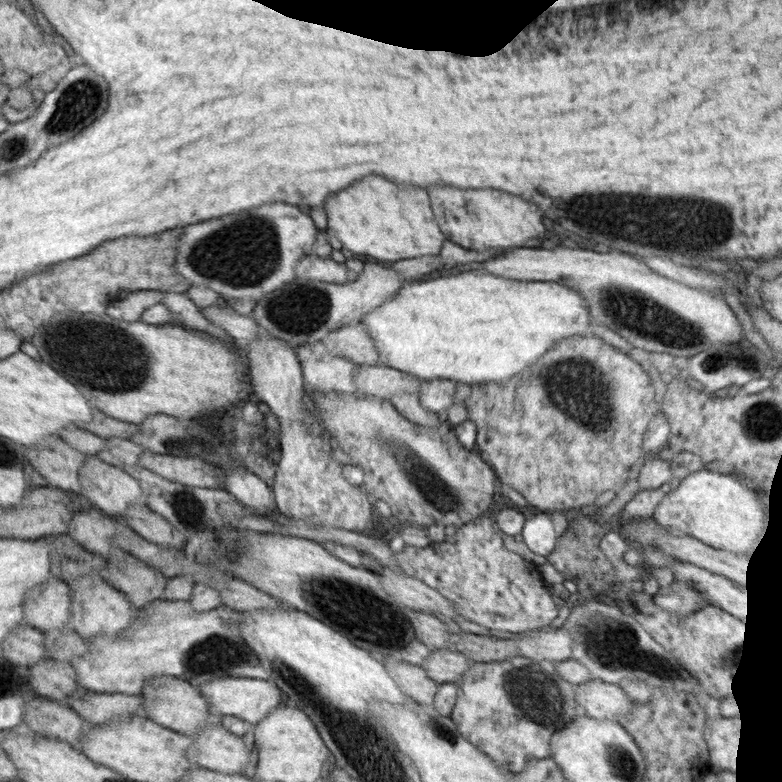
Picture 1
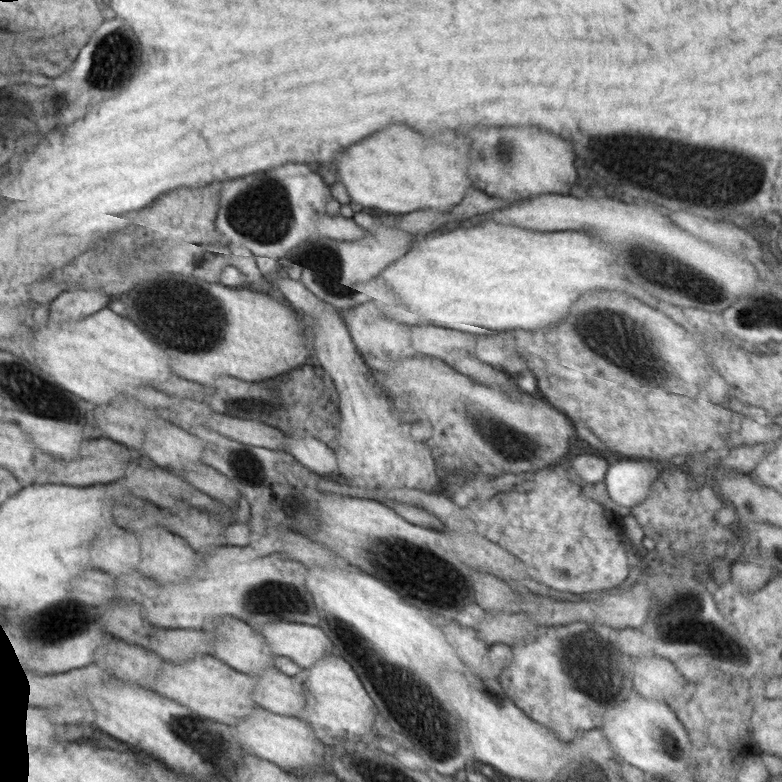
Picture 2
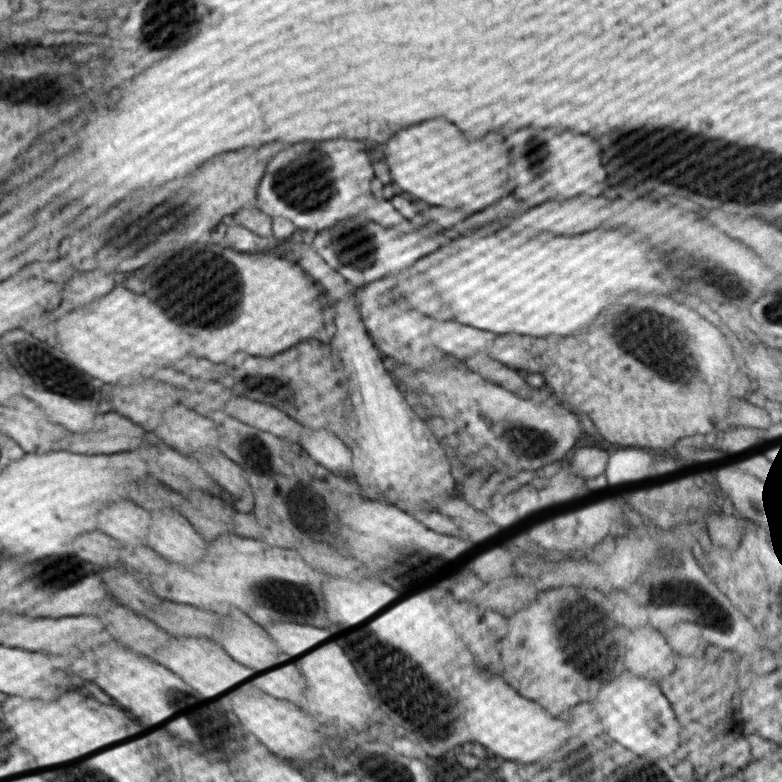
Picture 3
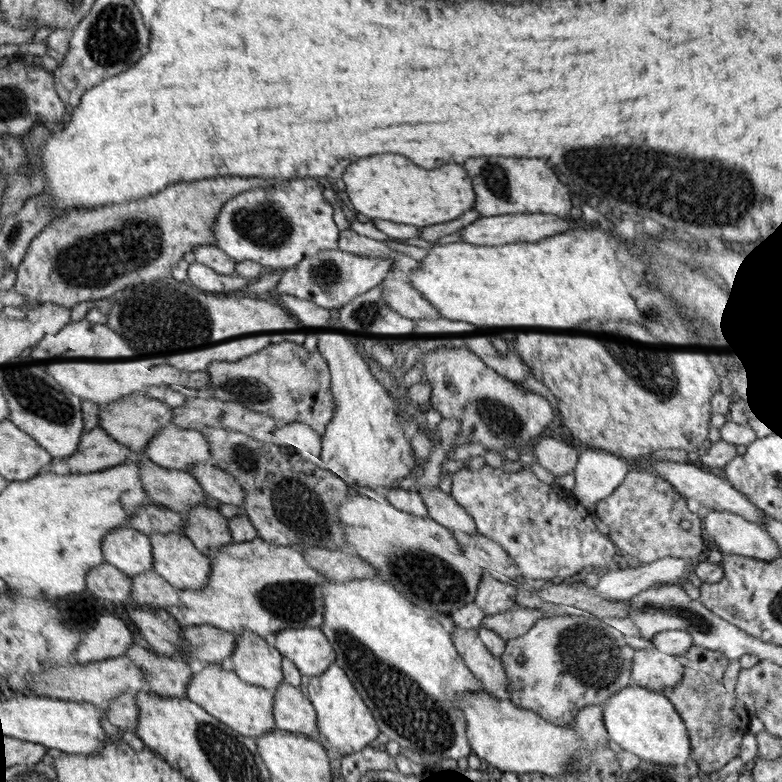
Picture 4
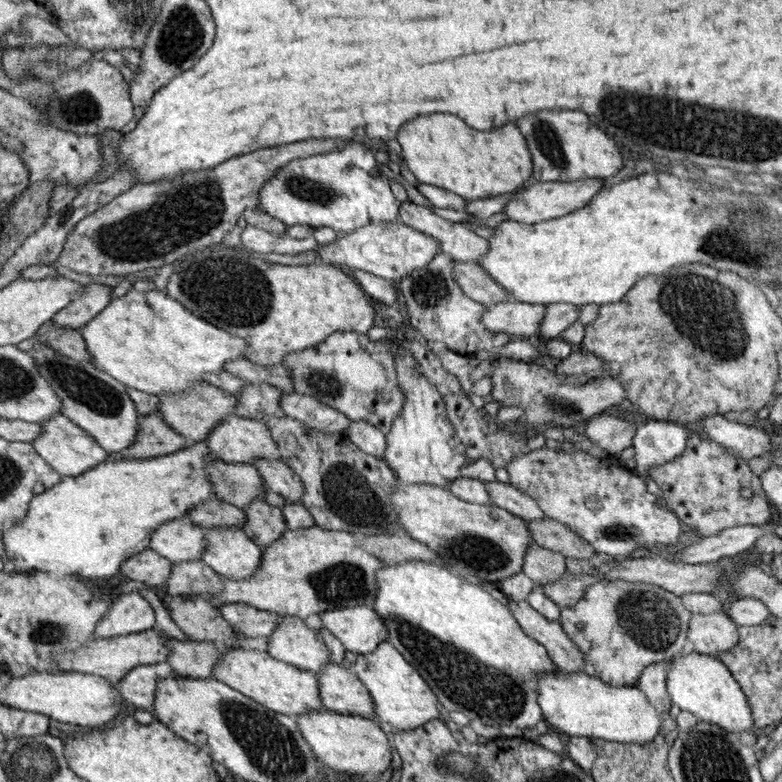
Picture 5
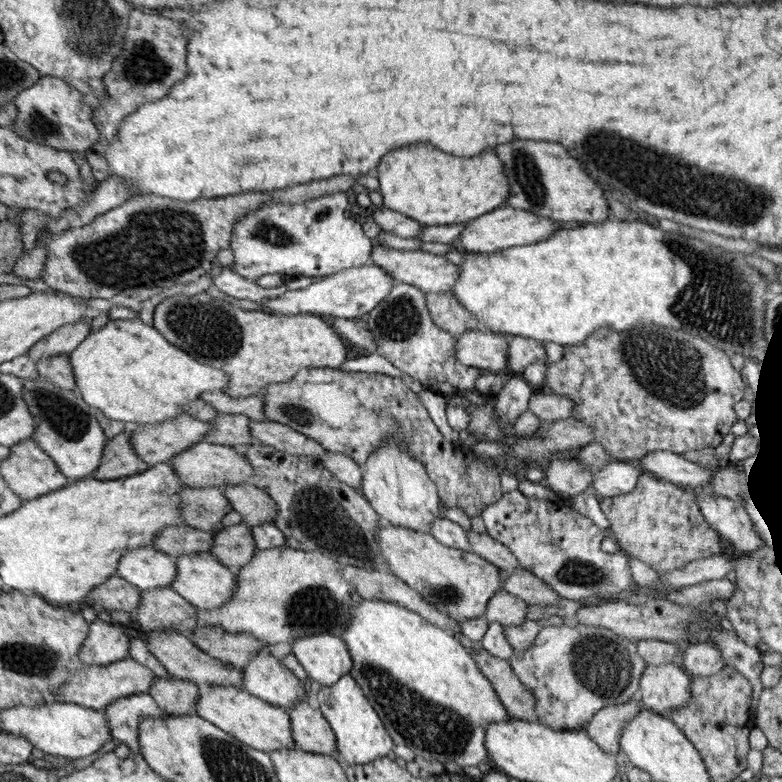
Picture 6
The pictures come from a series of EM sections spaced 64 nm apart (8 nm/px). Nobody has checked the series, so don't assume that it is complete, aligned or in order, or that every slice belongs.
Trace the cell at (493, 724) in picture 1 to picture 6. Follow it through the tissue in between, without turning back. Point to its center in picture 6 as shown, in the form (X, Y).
(576, 670)

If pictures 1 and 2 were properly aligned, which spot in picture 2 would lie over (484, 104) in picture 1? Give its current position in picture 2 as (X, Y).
(532, 22)

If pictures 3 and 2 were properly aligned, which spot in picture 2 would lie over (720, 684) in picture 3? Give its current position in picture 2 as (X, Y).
(737, 710)

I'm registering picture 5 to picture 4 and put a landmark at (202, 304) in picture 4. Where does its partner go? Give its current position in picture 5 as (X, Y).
(258, 266)

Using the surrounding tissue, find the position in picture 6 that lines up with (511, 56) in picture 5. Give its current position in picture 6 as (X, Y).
(489, 78)

